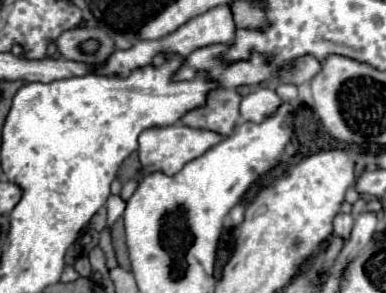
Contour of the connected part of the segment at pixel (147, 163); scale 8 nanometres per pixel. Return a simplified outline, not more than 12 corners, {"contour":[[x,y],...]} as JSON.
{"contour":[[184,123],[150,127],[138,143],[144,173],[178,173],[224,137]]}

